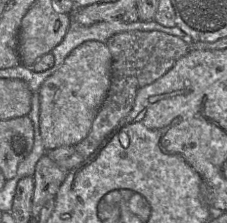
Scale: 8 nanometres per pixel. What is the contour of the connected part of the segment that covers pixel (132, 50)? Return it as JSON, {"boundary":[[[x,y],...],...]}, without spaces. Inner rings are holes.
{"boundary":[[[156,30],[120,32],[111,36],[105,44],[112,58],[111,83],[89,134],[74,146],[84,158],[90,156],[103,139],[130,113],[137,91],[162,77],[191,50],[191,44],[187,44],[181,38]]]}

